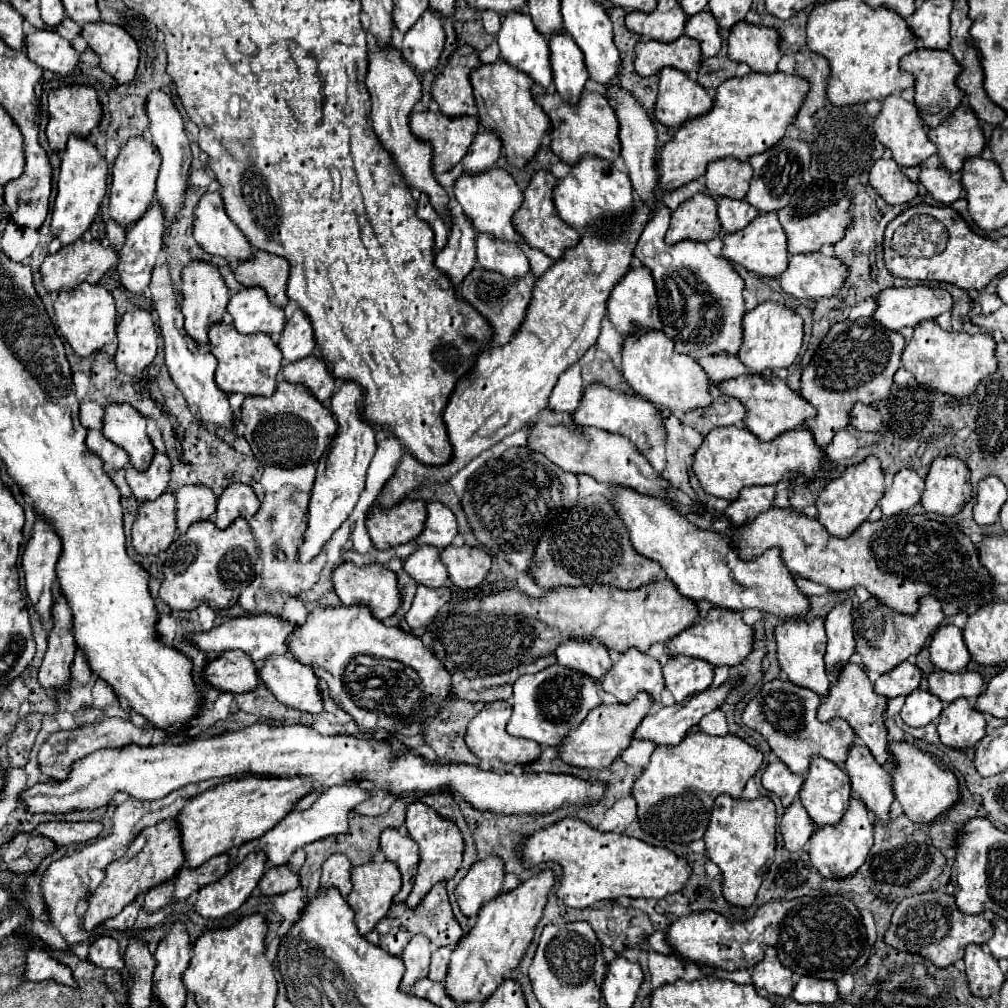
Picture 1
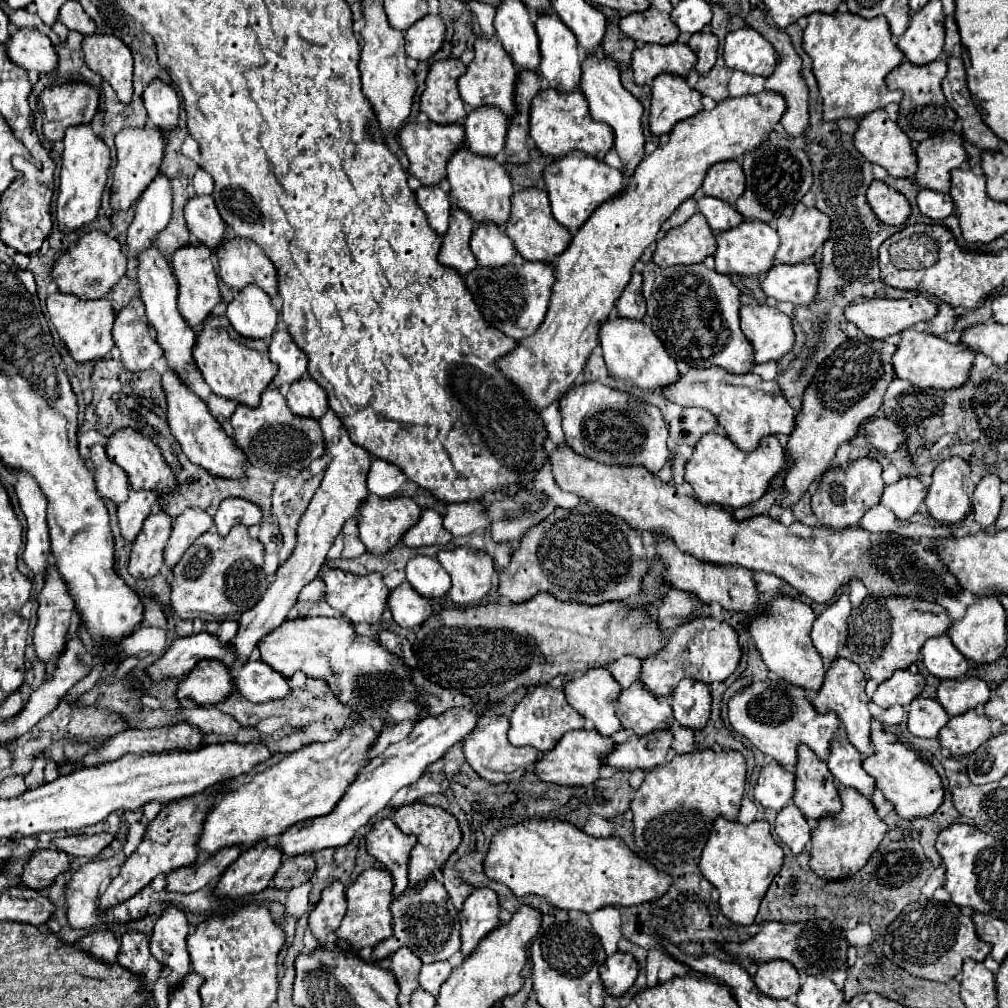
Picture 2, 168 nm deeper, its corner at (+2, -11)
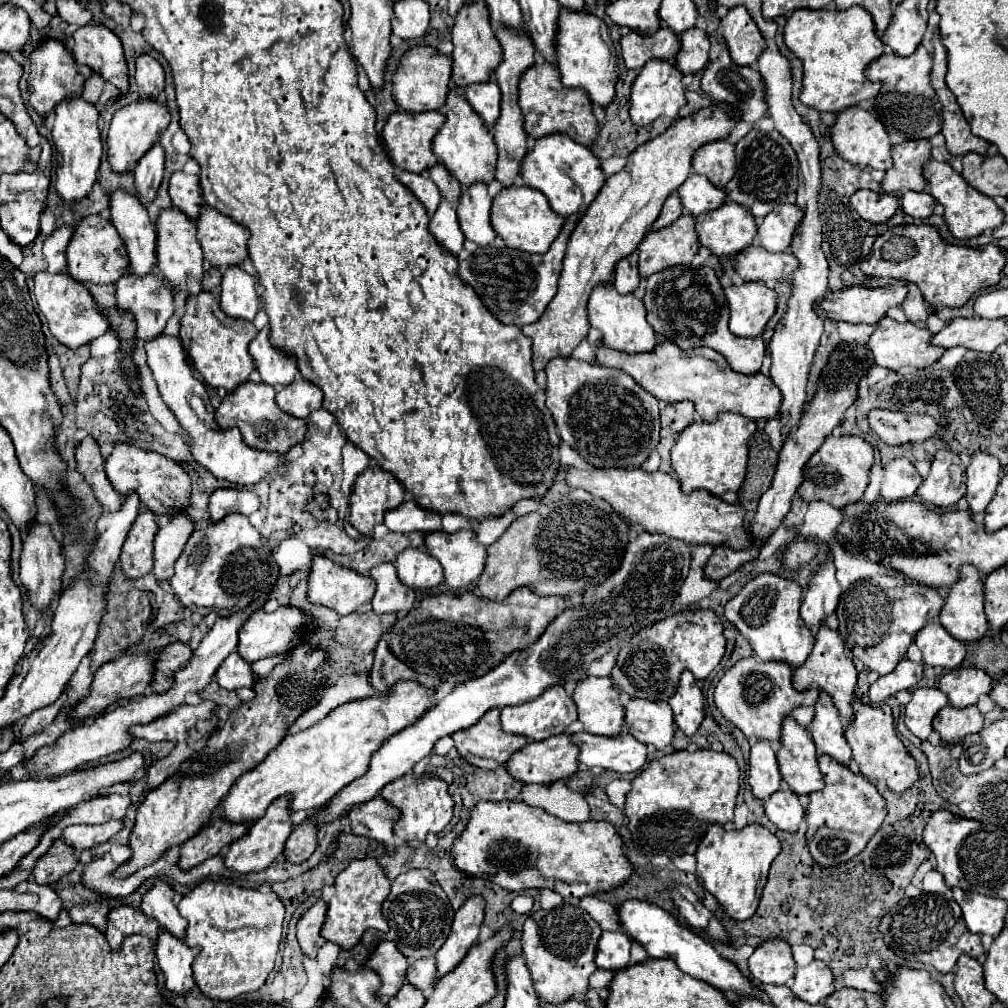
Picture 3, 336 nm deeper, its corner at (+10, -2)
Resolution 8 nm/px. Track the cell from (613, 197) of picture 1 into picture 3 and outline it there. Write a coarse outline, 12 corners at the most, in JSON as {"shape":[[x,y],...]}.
{"shape":[[564,133],[522,159],[524,185],[562,217],[606,181],[590,149]]}

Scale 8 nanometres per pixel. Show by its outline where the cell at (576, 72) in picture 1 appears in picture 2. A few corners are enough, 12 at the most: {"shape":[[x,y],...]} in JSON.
{"shape":[[554,12],[538,16],[540,76],[562,94],[576,90],[582,58]]}

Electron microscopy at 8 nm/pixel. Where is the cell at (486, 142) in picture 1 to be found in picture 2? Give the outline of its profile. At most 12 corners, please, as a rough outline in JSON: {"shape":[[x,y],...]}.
{"shape":[[496,108],[468,114],[466,142],[494,158],[506,146],[508,122]]}

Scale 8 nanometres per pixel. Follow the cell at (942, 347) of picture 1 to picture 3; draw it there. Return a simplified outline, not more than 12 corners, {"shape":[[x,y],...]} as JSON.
{"shape":[[882,317],[868,349],[890,371],[930,367],[944,353],[932,333]]}

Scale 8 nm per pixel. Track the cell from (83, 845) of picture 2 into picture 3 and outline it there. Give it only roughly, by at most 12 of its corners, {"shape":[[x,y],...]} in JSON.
{"shape":[[122,819],[102,825],[72,825],[64,841],[76,851],[106,843],[122,829]]}

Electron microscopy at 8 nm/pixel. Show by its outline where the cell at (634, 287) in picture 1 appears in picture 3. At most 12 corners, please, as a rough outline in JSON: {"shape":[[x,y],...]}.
{"shape":[[638,253],[620,259],[614,287],[626,295],[638,289]]}

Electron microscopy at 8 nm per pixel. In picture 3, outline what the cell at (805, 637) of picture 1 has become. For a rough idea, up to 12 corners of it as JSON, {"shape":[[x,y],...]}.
{"shape":[[762,573],[724,615],[762,661],[798,667],[812,631],[800,617],[802,587]]}

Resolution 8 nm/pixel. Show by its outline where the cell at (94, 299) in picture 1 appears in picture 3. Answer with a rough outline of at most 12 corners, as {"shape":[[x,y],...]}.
{"shape":[[40,271],[34,295],[50,333],[76,349],[108,331],[90,291]]}

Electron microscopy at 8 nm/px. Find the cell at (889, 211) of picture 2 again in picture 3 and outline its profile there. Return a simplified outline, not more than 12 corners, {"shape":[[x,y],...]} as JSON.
{"shape":[[856,191],[850,203],[864,221],[886,223],[900,207],[894,195]]}

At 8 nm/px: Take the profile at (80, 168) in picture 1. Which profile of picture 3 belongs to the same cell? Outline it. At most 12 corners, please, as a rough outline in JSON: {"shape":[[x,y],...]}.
{"shape":[[82,97],[60,101],[52,141],[56,191],[82,199],[102,157],[100,113]]}

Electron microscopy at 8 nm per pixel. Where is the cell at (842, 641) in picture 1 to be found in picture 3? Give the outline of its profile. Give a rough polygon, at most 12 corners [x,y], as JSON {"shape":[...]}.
{"shape":[[834,561],[816,569],[800,615],[812,631],[836,611],[842,589]]}

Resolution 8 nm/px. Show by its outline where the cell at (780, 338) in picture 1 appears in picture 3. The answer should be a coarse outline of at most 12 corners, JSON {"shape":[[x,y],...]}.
{"shape":[[760,281],[728,287],[730,331],[762,335],[776,293]]}

